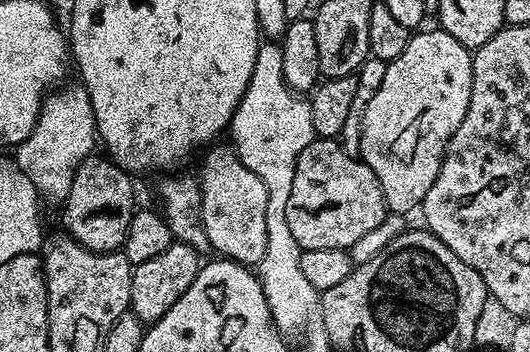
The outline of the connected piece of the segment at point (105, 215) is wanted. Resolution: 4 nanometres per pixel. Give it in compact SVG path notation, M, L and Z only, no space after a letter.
M107 156L101 158L88 158L72 174L72 183L68 186L68 199L64 202L64 226L63 229L71 234L78 244L90 248L99 254L116 252L124 245L124 237L130 228L132 215L138 209L136 203L136 190L132 187L133 175L122 169L118 163L113 162Z

